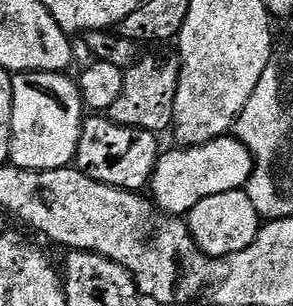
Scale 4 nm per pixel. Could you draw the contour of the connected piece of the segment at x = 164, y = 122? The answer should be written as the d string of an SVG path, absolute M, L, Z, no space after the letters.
M143 55L131 68L124 71L124 90L120 90L120 98L116 98L110 107L108 119L113 124L132 126L140 130L148 130L155 134L169 129L174 123L174 107L176 106L176 86L180 78L177 55L146 56Z

